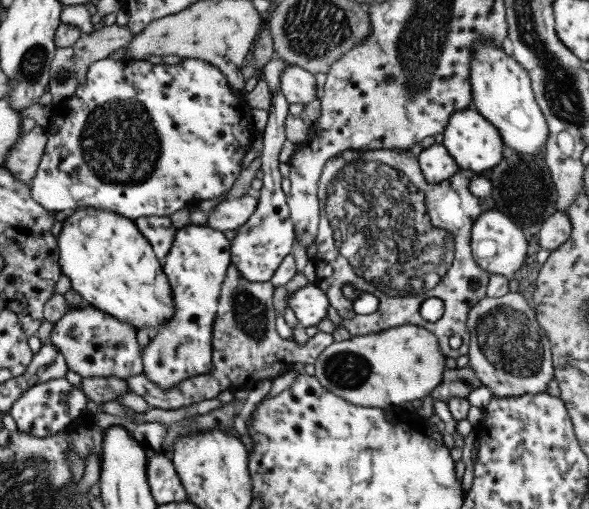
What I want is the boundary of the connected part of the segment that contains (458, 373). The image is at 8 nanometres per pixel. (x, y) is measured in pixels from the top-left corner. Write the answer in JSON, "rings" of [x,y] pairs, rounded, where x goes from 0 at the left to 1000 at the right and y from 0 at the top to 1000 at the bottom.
{"rings":[[[798,719],[757,723],[754,737],[750,737],[750,749],[732,776],[739,786],[759,792],[767,780],[795,782],[798,770],[815,756],[822,754],[815,750],[815,743],[808,739],[808,731]]]}

